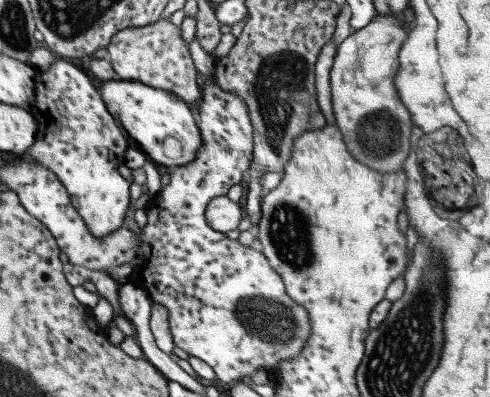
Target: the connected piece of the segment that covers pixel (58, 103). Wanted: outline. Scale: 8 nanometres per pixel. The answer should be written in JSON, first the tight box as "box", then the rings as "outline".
{"box":[25,58,129,238],"outline":[[[53,58],[45,71],[35,70],[33,86],[35,101],[30,115],[37,125],[36,139],[25,153],[35,162],[52,171],[69,194],[72,206],[77,210],[87,231],[100,238],[119,227],[125,227],[129,215],[129,182],[118,172],[117,167],[124,164],[124,152],[127,150],[127,134],[106,111],[101,97],[91,85],[89,77],[69,62]]]}

